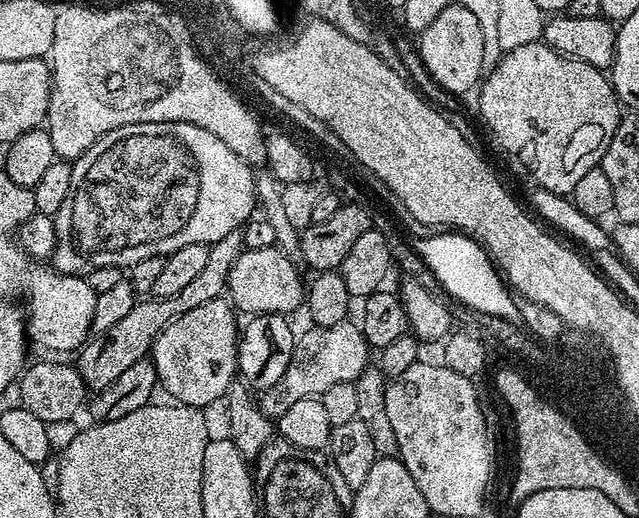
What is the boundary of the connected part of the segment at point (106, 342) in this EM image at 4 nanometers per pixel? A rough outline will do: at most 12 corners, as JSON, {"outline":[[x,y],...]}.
{"outline":[[232,230],[208,246],[202,273],[178,296],[137,301],[89,337],[74,362],[105,390],[149,357],[178,316],[221,297],[244,249]]}

